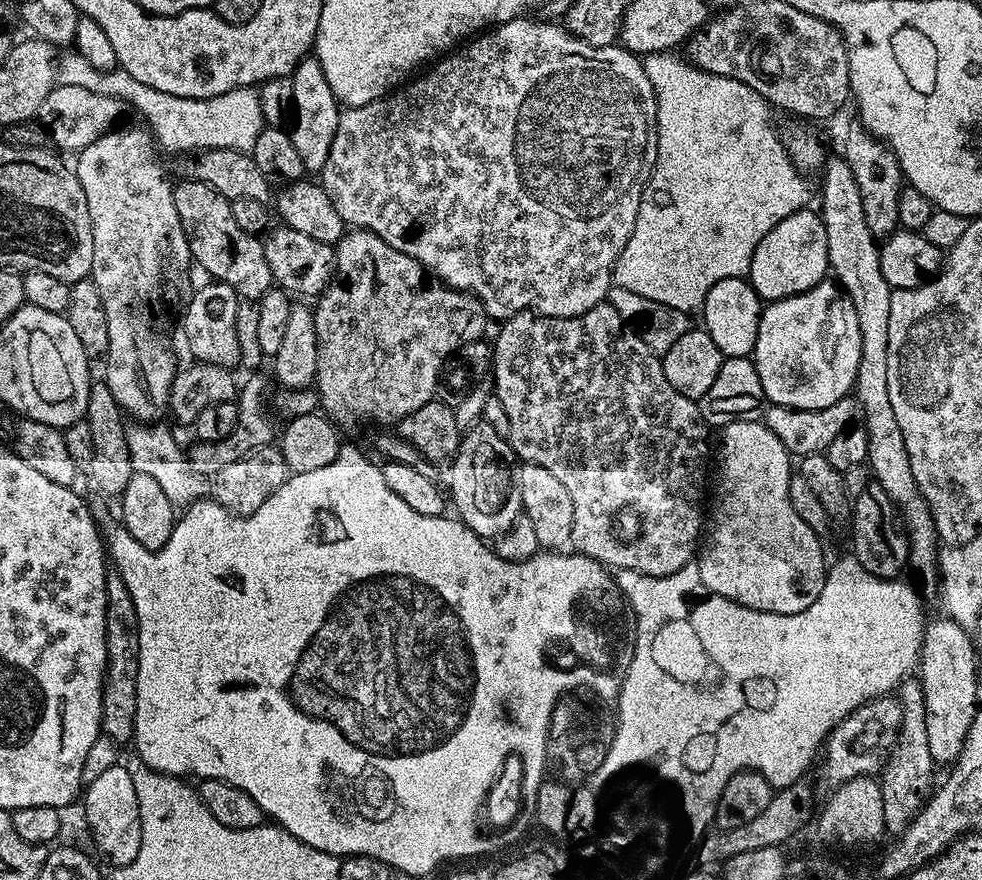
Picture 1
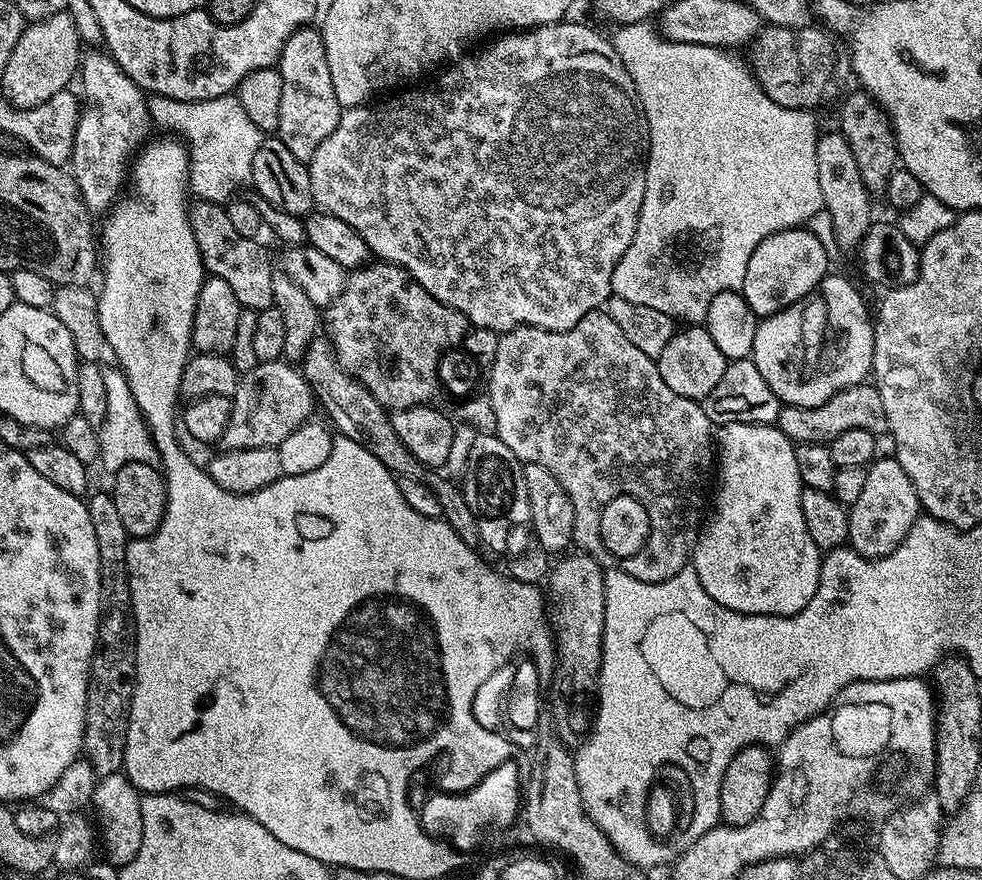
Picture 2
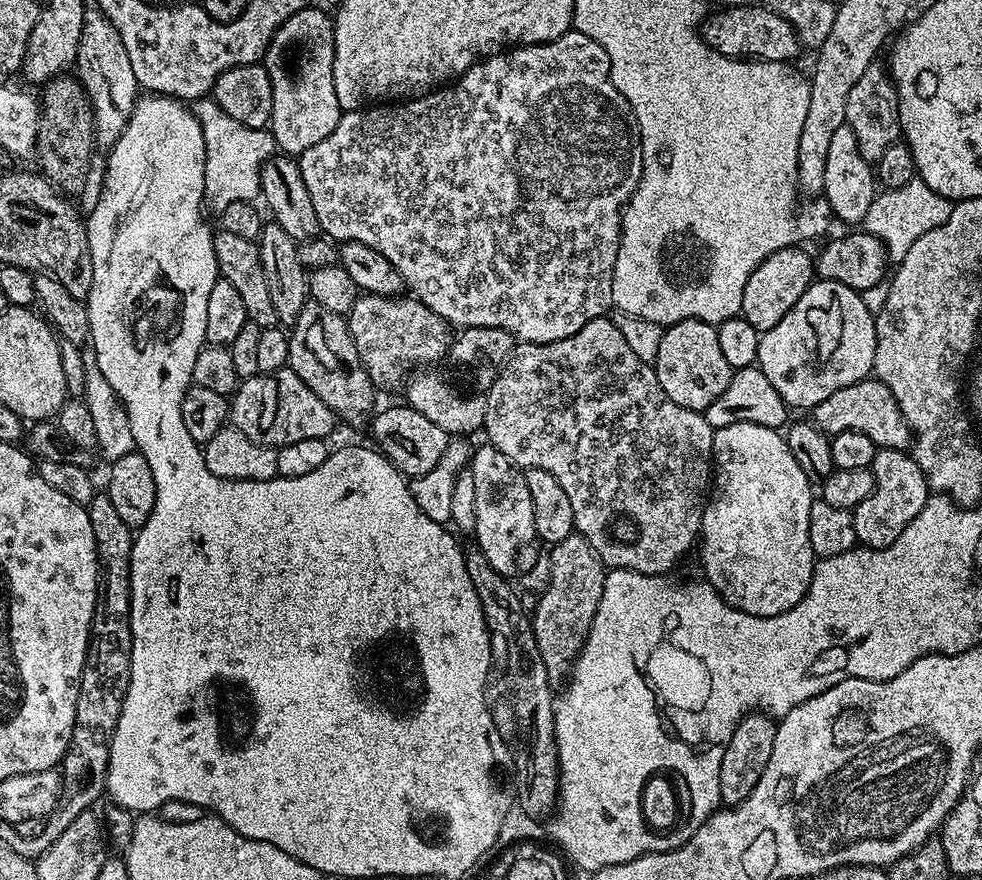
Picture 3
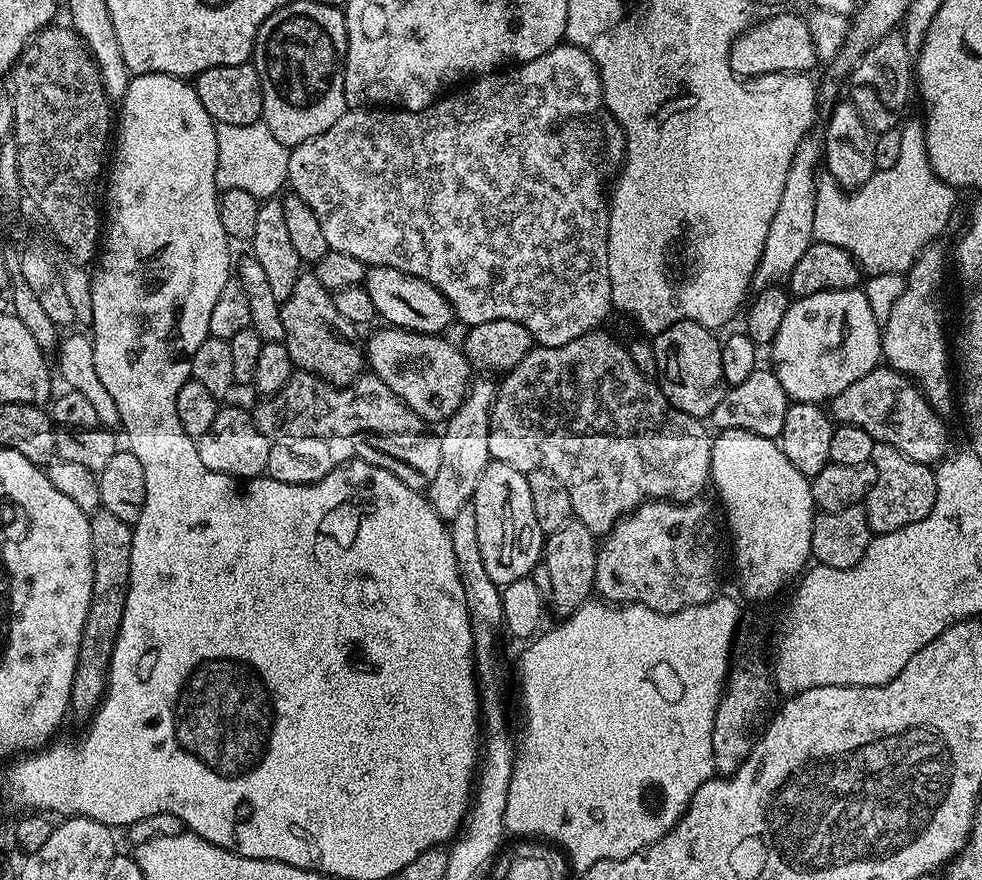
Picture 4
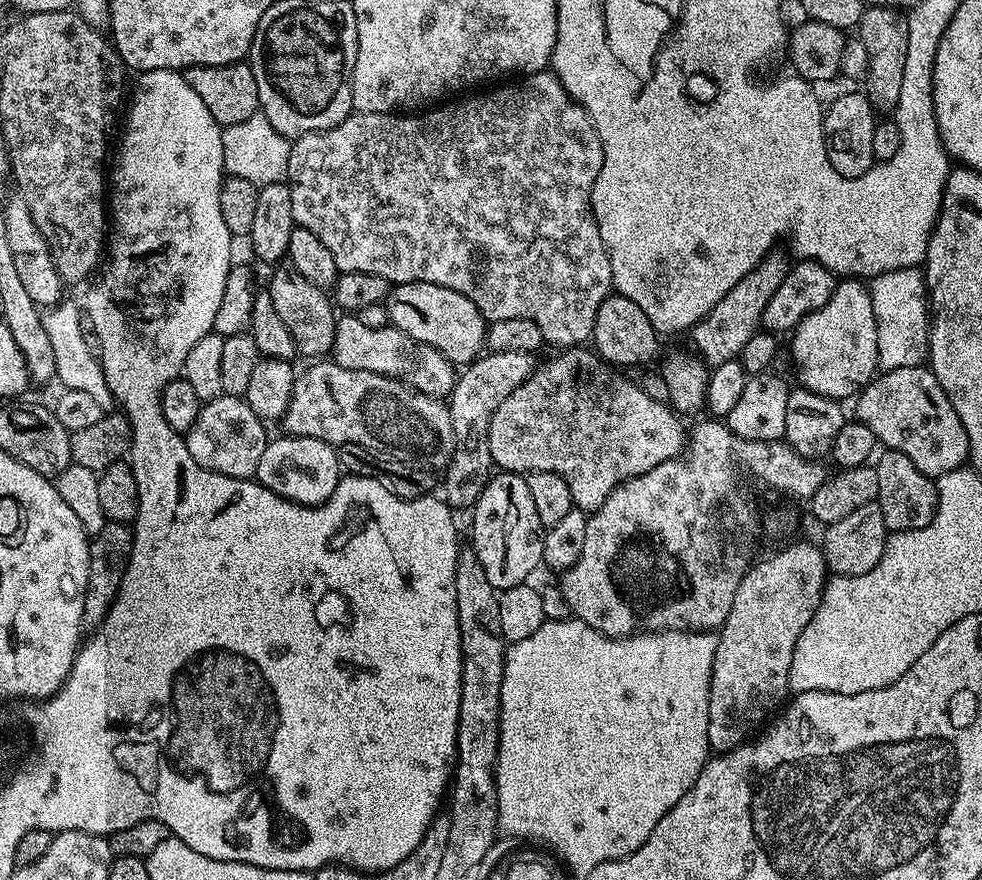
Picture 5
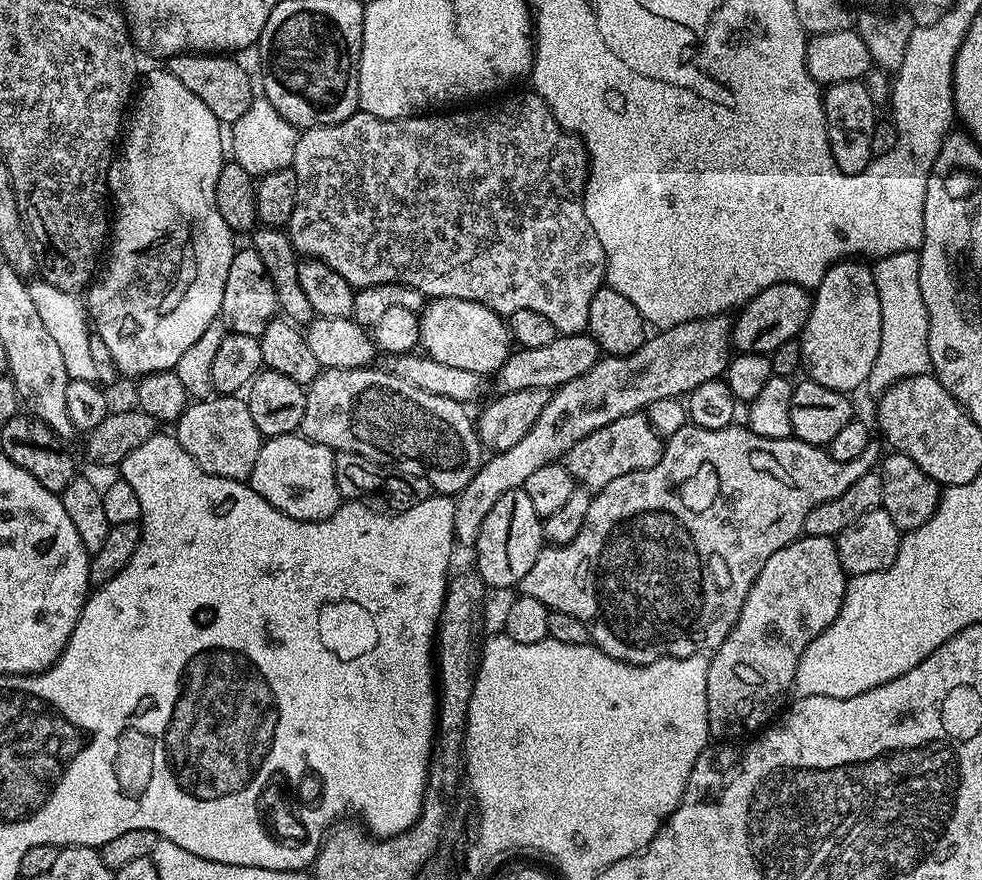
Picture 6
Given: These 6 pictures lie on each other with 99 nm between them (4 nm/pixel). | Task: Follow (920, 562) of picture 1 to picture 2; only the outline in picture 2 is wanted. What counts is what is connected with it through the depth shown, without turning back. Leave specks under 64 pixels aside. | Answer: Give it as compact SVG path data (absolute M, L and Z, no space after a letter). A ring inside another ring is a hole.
M832 130L825 136L823 133L816 141L816 161L818 162L818 186L822 186L824 199L823 211L826 216L828 212L832 232L842 247L859 249L866 230L874 223L873 197L868 191L866 182L862 182L862 173L854 163L854 153L850 150L850 142L839 130Z

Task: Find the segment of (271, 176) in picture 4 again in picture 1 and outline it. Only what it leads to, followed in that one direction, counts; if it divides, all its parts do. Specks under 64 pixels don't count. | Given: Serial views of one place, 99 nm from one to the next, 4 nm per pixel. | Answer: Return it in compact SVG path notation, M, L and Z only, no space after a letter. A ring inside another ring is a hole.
M68 51L56 61L57 84L78 86L93 94L118 98L130 106L134 104L144 115L143 123L150 129L155 143L170 152L201 154L210 150L236 150L251 153L254 142L258 142L258 134L262 134L266 126L260 93L255 87L230 90L205 100L178 98L174 94L162 94L162 90L154 90L154 86L138 82L138 78L130 78L124 68L117 66L109 72L103 72L98 70L98 66L86 62L80 52Z

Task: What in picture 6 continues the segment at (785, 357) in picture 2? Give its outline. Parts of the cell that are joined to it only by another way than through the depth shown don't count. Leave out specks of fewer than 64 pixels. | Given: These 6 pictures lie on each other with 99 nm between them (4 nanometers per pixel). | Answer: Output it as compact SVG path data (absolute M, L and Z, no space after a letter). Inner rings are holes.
M853 258L841 260L829 268L822 282L814 289L812 313L802 333L802 364L807 379L845 394L852 394L855 388L863 389L867 385L870 366L874 366L874 358L878 358L880 345L882 306L878 302L878 286L874 286L872 268L864 264L867 263Z

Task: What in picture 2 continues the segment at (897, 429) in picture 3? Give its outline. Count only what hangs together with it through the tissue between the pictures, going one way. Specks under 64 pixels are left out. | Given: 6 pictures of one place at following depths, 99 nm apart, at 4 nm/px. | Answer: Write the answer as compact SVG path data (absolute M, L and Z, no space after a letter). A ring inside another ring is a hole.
M875 383L855 384L822 402L822 406L794 406L785 404L781 407L775 427L780 429L793 444L831 444L838 434L846 430L870 430L877 438L888 432L886 410L882 410L882 394L878 394Z

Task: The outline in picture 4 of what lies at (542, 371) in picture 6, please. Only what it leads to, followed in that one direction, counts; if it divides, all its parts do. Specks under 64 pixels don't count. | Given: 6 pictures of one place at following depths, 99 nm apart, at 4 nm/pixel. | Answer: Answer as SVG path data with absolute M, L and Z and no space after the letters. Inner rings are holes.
M488 378L476 379L471 381L462 406L458 406L458 410L449 420L443 421L442 429L444 428L444 432L442 431L440 436L442 463L438 466L438 474L434 478L434 482L430 482L430 486L426 489L430 506L445 522L451 522L459 511L471 505L474 490L478 490L478 478L482 478L482 470L486 470L488 461L492 459L490 454L490 414L492 413L492 404L496 400L497 385L491 384L488 381L491 379Z

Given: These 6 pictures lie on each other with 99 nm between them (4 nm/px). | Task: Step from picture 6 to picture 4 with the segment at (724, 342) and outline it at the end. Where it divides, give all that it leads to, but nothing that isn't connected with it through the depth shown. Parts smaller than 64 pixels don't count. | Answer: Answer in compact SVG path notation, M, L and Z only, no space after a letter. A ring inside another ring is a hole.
M816 134L805 136L790 162L786 186L782 186L782 198L778 198L778 210L774 210L774 222L770 222L770 230L766 230L766 242L756 263L756 272L750 281L754 289L768 289L787 281L794 266L798 266L798 258L802 258L802 254L806 254L806 250L814 242L816 182L823 158L823 139Z

